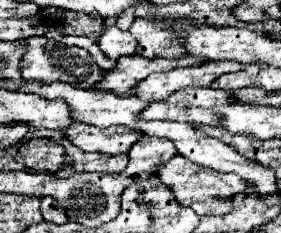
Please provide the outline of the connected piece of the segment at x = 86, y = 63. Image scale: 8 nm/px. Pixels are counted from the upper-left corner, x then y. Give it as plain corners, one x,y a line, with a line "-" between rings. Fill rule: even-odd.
32,36
24,40
16,40
20,46
28,46
24,52
24,62
20,62
20,72
24,80
38,80
38,82
68,82
76,88
92,88
100,78
102,70
92,62
90,54
78,46
66,46
56,40
48,40
46,36

